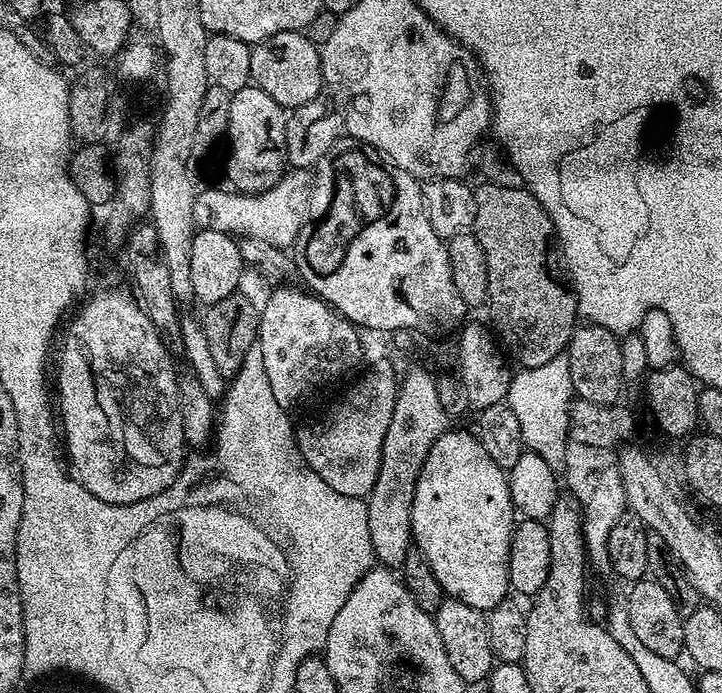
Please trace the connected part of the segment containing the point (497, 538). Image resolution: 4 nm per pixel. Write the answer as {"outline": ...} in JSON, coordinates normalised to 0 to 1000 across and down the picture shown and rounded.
{"outline":[[[619,620],[596,644],[573,707],[569,778],[590,805],[596,823],[601,823],[601,834],[607,834],[616,857],[675,886],[699,870],[702,860],[698,859],[706,854],[704,801],[712,760],[712,734],[699,677],[693,675],[690,667],[679,661],[679,655],[673,655],[663,629],[648,623]]]}

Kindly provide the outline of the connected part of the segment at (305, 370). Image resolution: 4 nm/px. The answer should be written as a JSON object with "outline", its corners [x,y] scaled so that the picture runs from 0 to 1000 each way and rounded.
{"outline":[[[382,413],[375,417],[371,434],[360,444],[360,482],[357,501],[363,505],[363,528],[368,528],[368,547],[385,586],[404,592],[414,577],[421,577],[436,560],[454,554],[482,537],[499,519],[504,496],[499,492],[500,475],[485,466],[472,450],[458,444],[450,433],[425,420]]]}

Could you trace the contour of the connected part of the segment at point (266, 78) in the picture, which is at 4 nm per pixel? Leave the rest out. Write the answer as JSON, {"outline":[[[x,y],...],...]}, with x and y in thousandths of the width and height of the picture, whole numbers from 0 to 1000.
{"outline":[[[420,45],[380,49],[360,59],[359,63],[348,65],[348,72],[348,120],[353,126],[368,130],[368,136],[374,136],[374,141],[380,141],[385,153],[396,159],[424,153],[424,147],[446,136],[450,120],[443,88],[443,69],[432,63]]]}

